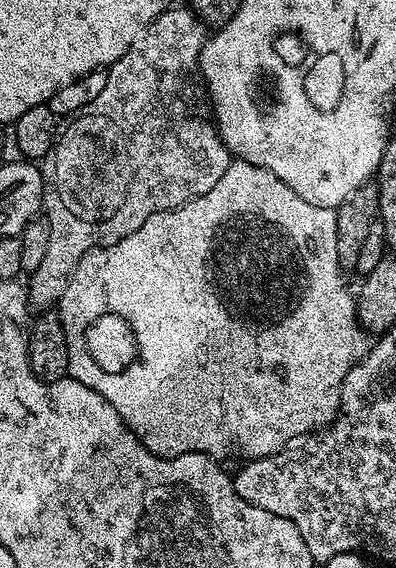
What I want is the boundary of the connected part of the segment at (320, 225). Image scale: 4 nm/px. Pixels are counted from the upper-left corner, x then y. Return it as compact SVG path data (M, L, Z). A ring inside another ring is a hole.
M232 159L229 170L225 170L224 176L219 179L213 190L201 194L197 198L193 198L189 202L185 202L179 208L170 208L164 212L153 214L149 218L145 218L145 222L137 230L133 230L133 234L126 236L121 242L110 244L107 248L94 248L89 250L89 254L85 254L79 259L79 265L73 270L73 274L69 278L69 282L65 286L65 290L61 294L57 305L59 321L63 323L65 330L65 342L69 346L69 366L67 367L67 376L76 384L84 384L90 388L96 388L105 399L112 404L117 410L117 414L121 414L121 418L127 424L127 428L138 440L148 448L154 456L180 456L181 454L189 454L190 452L203 452L207 456L213 456L216 460L226 461L226 456L240 456L240 461L246 462L256 460L262 456L272 456L274 452L279 452L293 438L303 436L307 432L313 432L317 428L322 428L334 420L335 415L339 413L339 387L343 385L345 374L349 374L349 370L354 366L355 361L360 360L364 356L369 347L368 333L364 331L359 322L357 315L357 296L354 291L347 289L347 280L343 277L345 271L344 265L341 263L341 257L337 250L337 214L334 208L326 208L325 206L313 206L313 202L305 202L305 198L301 198L301 194L297 194L293 190L289 190L289 186L285 186L285 182L281 182L281 178L277 178L277 174L269 174L269 170L265 170L261 166L253 166L244 160ZM127 320L130 335L133 337L134 351L137 353L135 363L130 364L126 372L121 371L113 365L107 365L97 354L96 350L91 346L93 334L95 330L107 321L119 322Z

